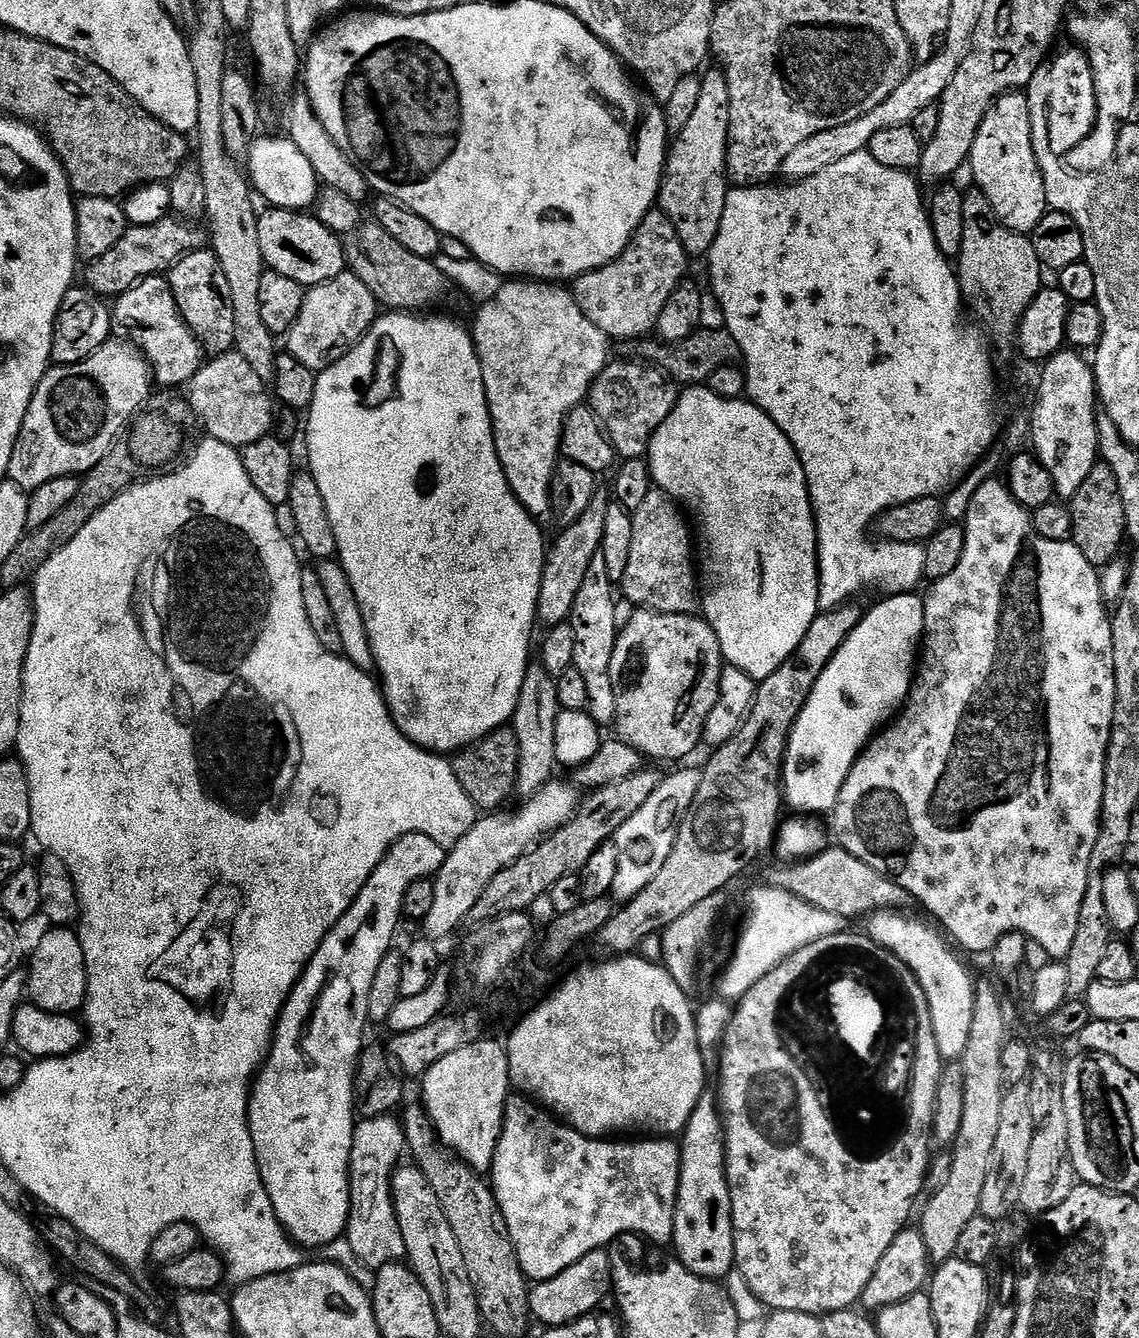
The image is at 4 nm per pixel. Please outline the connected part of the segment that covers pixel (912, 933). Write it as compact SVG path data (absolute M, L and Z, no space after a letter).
M896 910L875 913L867 924L866 932L873 942L897 955L917 976L917 982L929 1000L937 1048L945 1061L959 1061L970 1042L970 1024L974 1022L976 997L974 976L968 973L967 966L960 961L961 953L931 923L928 925L920 920L911 920L908 914Z

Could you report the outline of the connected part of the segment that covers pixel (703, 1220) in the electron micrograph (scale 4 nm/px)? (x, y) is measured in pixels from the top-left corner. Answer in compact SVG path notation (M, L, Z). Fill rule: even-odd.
M706 1094L698 1102L690 1122L682 1133L680 1144L680 1185L676 1203L676 1221L674 1222L675 1255L680 1263L694 1274L707 1280L719 1281L733 1271L736 1262L736 1233L732 1231L732 1199L726 1170L726 1150L724 1149L724 1122L718 1100L715 1095Z

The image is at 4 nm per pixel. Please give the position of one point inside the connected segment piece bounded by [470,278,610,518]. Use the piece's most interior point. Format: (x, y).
(539, 354)

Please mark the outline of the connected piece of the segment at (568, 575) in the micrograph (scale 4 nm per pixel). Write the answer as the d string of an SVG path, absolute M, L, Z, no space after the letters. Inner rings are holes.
M597 490L582 518L567 525L563 529L564 533L553 544L551 541L544 558L542 586L538 590L536 619L541 625L549 624L548 628L553 630L572 616L574 602L578 602L578 590L582 590L582 582L586 582L590 562L601 555L600 547L606 534L606 510L609 503L609 493L607 496L604 490Z

